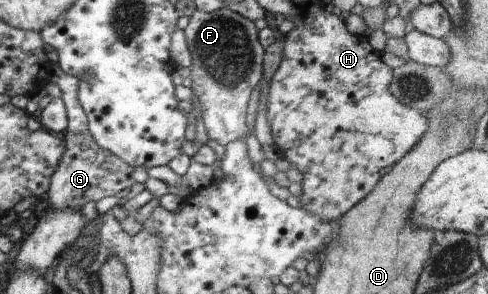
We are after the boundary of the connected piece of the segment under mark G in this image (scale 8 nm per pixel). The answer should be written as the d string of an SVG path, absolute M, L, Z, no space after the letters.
M67 131L64 142L63 157L50 177L50 188L47 193L53 209L61 207L82 209L89 201L97 202L133 185L134 180L131 178L133 167L107 149L99 148L89 131L83 133Z

